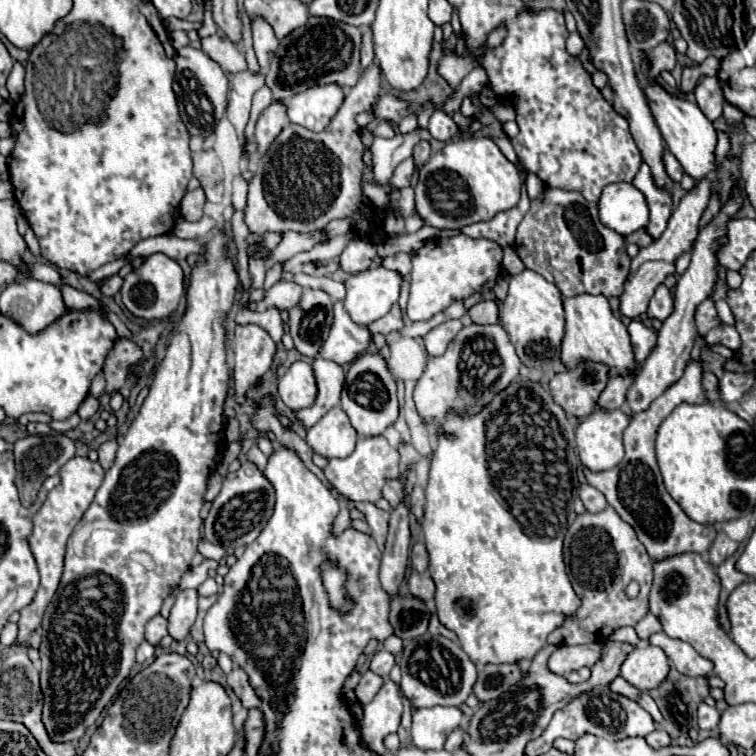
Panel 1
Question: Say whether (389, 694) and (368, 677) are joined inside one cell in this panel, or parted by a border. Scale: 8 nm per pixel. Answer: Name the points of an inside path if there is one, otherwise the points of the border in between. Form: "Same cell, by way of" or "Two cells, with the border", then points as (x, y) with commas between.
Two cells, with the border (363, 707), (366, 706), (366, 704), (369, 704), (374, 699), (374, 696), (376, 696), (376, 694), (380, 691), (380, 688), (384, 685), (385, 679)

